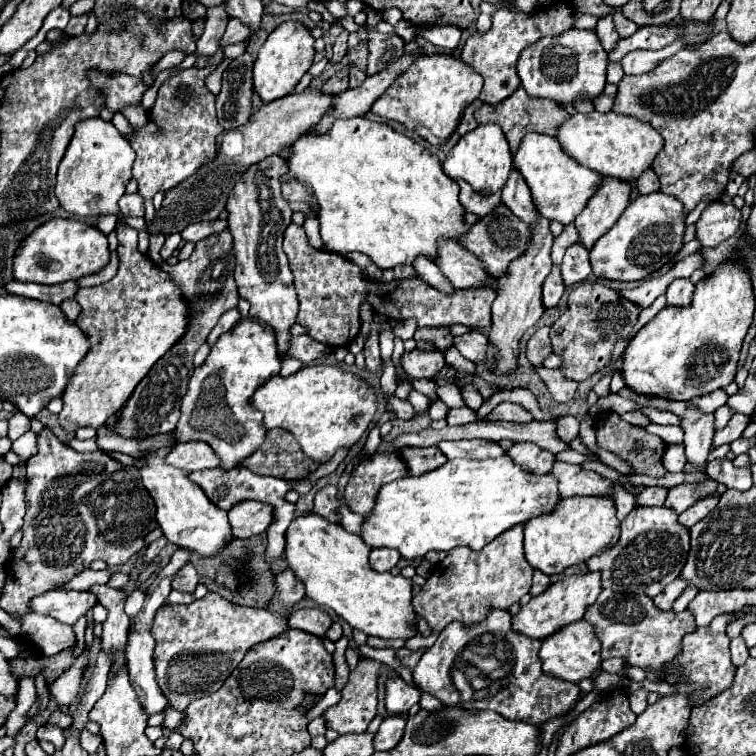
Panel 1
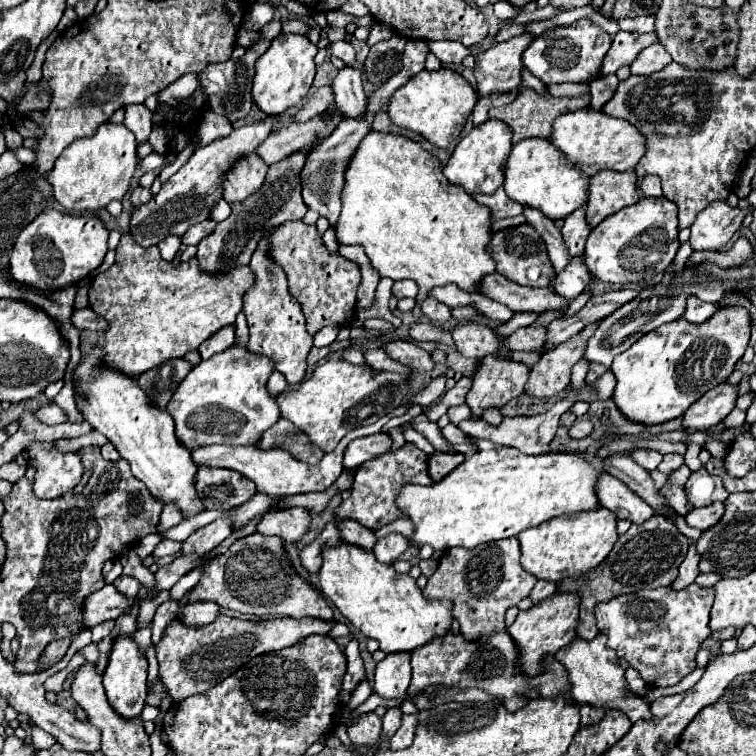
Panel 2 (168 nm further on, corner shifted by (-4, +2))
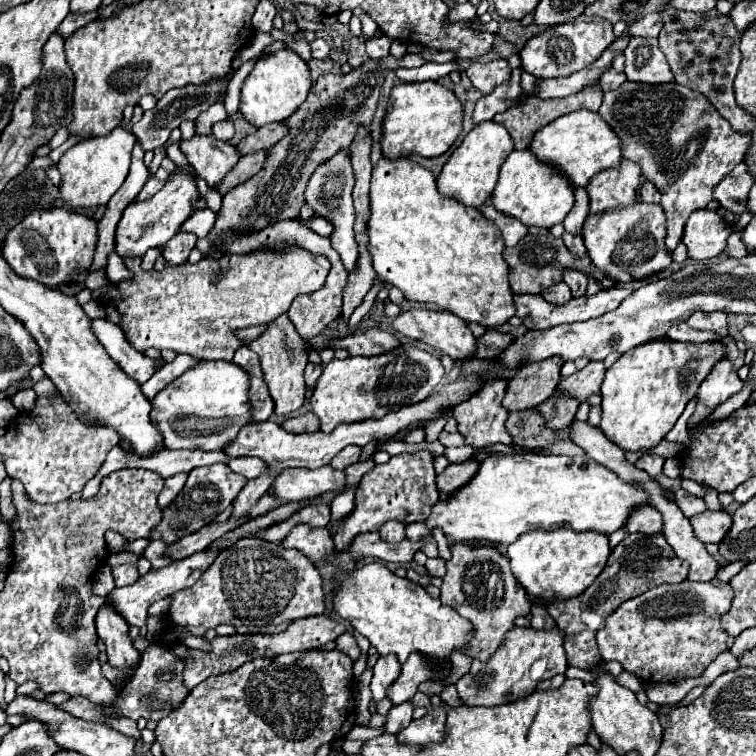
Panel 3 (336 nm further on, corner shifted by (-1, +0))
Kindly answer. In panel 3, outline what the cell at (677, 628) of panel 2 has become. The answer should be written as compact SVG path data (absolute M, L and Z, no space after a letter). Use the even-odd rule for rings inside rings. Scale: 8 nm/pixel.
M718 580L656 586L620 604L606 618L604 628L596 632L600 656L620 662L642 682L660 684L700 676L720 652L732 646L734 638L720 628L720 614L730 608L730 600L732 588Z

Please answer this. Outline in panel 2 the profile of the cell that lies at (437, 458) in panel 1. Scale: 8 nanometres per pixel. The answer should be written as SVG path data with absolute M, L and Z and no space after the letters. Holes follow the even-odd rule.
M437 452L435 456L431 456L429 458L429 474L431 474L433 482L439 482L439 478L447 476L463 460L465 460L463 454L453 454L453 452Z

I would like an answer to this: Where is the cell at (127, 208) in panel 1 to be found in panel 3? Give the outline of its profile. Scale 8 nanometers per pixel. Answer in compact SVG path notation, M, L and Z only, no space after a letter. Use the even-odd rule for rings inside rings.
M152 176L152 178L144 184L144 188L140 190L140 194L138 194L136 200L148 200L148 198L152 198L162 186L164 186L164 182L158 182L158 180Z

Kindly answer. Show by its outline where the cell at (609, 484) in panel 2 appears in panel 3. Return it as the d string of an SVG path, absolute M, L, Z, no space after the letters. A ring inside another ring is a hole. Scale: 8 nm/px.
M648 504L634 506L630 510L628 520L626 520L626 530L628 532L642 532L642 534L658 534L658 532L662 532L660 512L656 512Z

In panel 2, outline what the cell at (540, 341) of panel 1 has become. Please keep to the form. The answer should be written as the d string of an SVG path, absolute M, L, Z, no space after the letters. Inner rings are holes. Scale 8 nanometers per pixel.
M527 326L515 330L511 336L505 338L507 350L525 350L525 352L541 352L545 342L545 328L543 326Z

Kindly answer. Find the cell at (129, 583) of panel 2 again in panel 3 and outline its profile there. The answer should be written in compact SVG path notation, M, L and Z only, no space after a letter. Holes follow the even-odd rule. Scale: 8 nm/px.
M118 566L112 570L114 574L114 582L116 586L126 586L126 584L134 584L138 580L138 570L136 566Z

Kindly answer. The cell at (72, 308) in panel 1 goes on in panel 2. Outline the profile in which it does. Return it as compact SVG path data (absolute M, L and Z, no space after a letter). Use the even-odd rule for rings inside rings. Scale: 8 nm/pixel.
M91 308L75 310L73 316L71 316L71 322L73 322L79 330L95 330L95 332L107 330L107 320L105 320L105 318L99 318L99 314L95 314Z

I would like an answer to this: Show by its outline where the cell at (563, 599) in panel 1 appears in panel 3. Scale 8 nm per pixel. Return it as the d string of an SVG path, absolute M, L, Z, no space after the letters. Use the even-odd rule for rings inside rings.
M514 626L504 644L492 654L488 662L473 660L472 668L464 674L456 688L458 696L468 706L498 706L508 700L520 700L528 696L538 682L551 679L556 674L564 674L568 668L564 652L564 634L560 628L534 630L530 626Z

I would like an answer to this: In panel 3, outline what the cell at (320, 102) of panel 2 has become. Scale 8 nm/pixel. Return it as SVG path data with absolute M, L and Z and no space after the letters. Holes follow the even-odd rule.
M272 122L272 124L268 124L268 126L258 128L256 134L244 138L244 140L238 144L238 148L240 148L242 154L250 154L250 152L254 152L254 150L270 148L270 146L274 146L280 138L284 138L288 132L290 132L290 130L288 130L288 126L286 126L284 122Z

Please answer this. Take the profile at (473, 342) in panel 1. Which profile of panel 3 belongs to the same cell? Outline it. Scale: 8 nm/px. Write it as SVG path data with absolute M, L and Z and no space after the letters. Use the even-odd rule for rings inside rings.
M416 308L416 310L408 310L402 312L394 322L392 322L394 330L398 330L400 334L420 340L444 354L448 354L452 360L466 360L468 356L472 356L476 352L476 336L472 334L472 330L468 328L468 324L464 320L460 320L458 316L450 314L450 312L438 312L438 310L426 310L426 308Z

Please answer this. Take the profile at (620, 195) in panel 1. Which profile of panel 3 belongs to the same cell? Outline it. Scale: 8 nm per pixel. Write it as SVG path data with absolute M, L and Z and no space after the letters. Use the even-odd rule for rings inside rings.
M622 160L620 168L602 170L600 174L592 176L586 186L590 196L590 214L632 206L636 202L638 184L640 166L630 160Z

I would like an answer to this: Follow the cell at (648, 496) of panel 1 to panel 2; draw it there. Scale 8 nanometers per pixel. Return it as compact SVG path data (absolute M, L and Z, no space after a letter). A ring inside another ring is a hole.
M665 484L665 486L661 488L661 494L669 500L671 508L673 508L677 514L687 516L687 514L693 510L693 506L689 504L689 500L687 500L687 496L685 496L685 488L683 488L683 486Z

